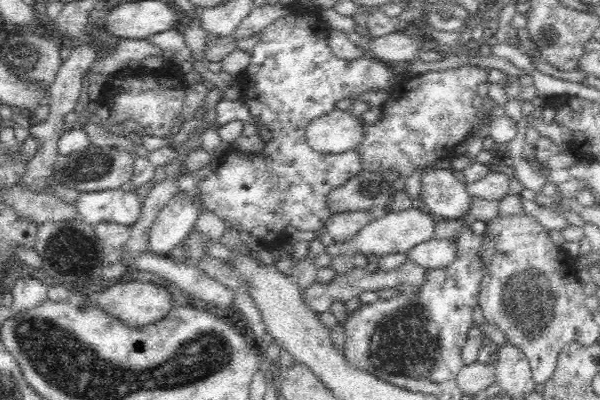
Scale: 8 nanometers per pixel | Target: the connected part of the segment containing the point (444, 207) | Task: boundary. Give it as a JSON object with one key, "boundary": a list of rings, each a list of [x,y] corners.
{"boundary":[[[434,166],[421,171],[421,192],[418,205],[430,215],[444,217],[447,220],[458,220],[468,212],[471,195],[467,192],[466,183],[454,171]]]}

